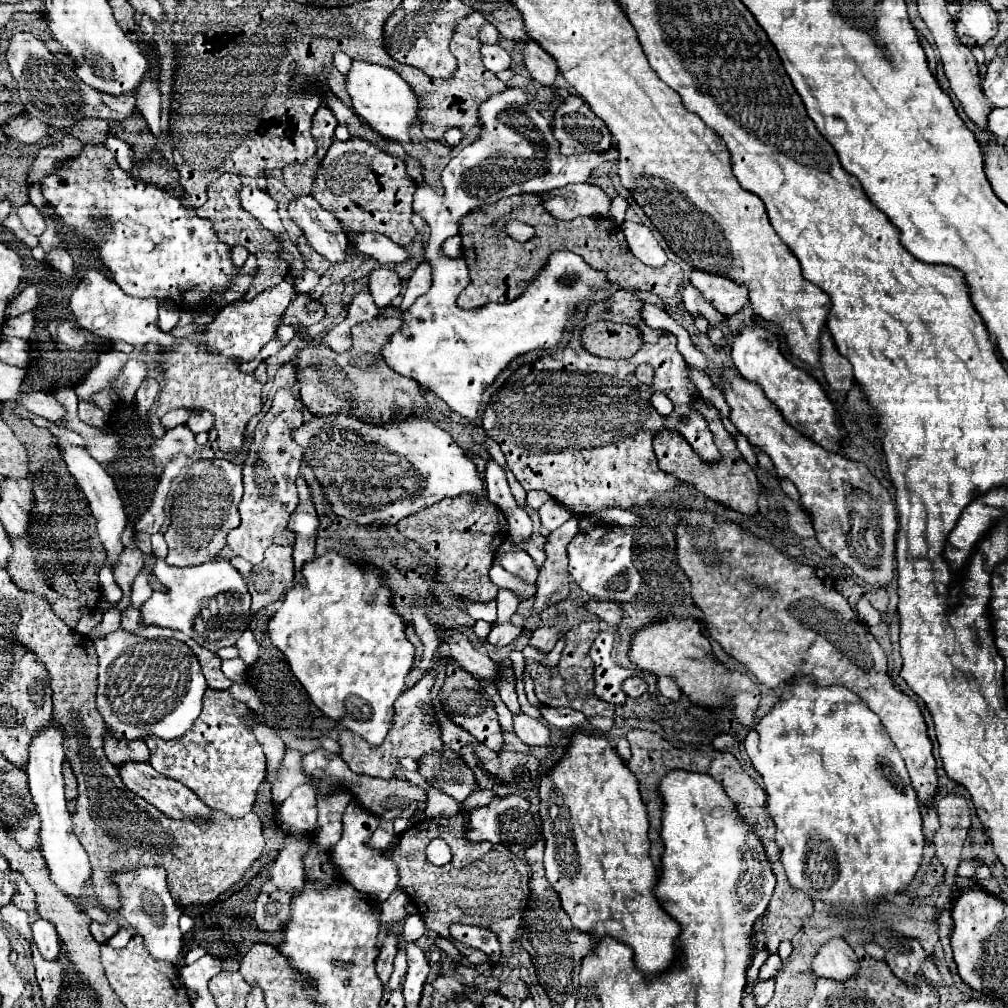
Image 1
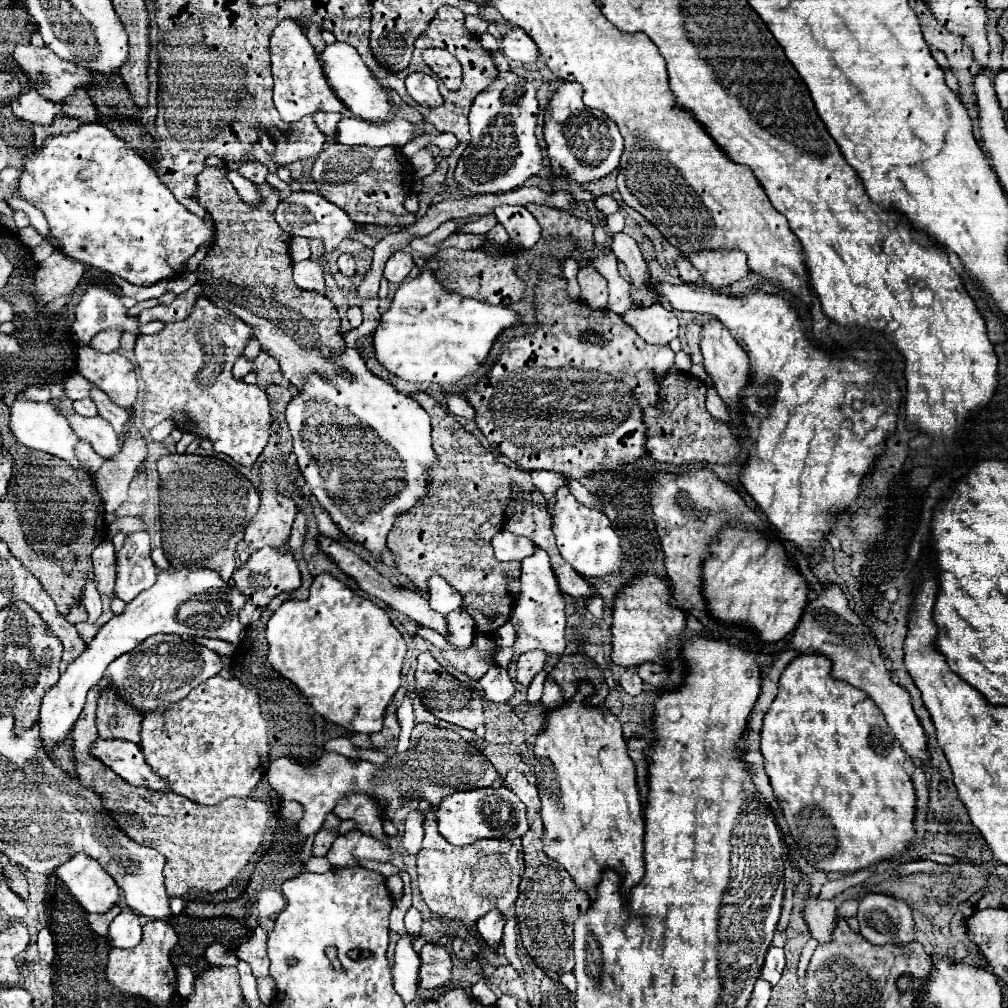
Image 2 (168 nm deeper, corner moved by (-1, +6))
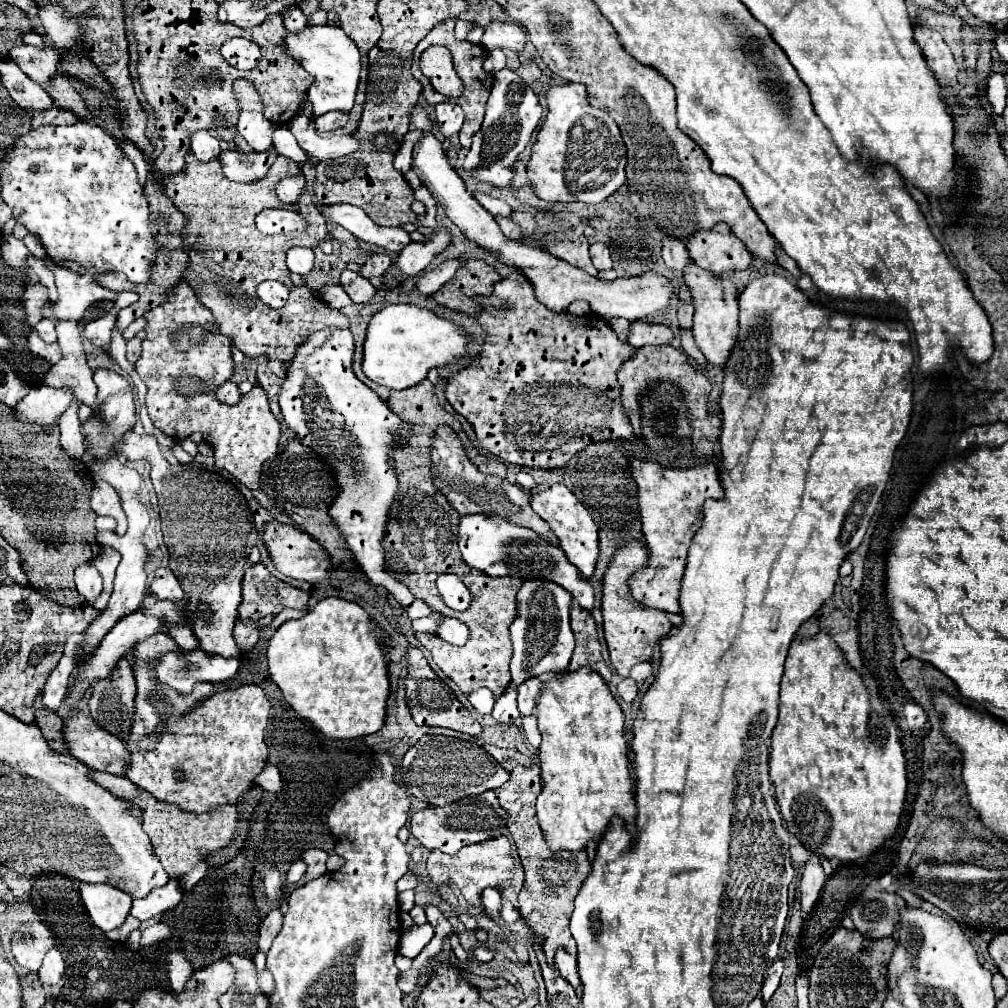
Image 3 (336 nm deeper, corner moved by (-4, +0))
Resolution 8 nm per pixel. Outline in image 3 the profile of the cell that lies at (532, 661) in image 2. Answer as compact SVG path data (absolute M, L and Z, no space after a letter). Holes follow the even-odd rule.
M537 676L535 678L529 678L529 680L525 680L525 682L519 684L517 702L519 702L521 716L533 714L533 710L535 710L535 698L541 694L541 690L543 690L543 682Z

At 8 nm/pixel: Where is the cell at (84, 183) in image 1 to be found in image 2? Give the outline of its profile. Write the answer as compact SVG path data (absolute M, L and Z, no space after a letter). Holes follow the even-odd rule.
M100 122L80 124L74 132L50 136L42 148L28 152L18 192L24 200L44 212L50 236L56 240L54 246L66 256L84 266L116 274L136 286L150 286L158 280L180 276L186 260L204 242L214 238L214 222L206 222L178 204L150 164Z

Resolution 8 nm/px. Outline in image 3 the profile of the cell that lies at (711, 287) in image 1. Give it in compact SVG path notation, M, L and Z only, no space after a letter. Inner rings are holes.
M723 224L713 230L699 230L687 240L687 250L699 268L715 276L747 270L751 264L751 254L743 242L739 242L739 238L731 234L729 226Z

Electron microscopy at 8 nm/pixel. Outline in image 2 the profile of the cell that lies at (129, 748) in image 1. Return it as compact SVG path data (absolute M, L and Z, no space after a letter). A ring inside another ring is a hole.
M112 682L100 690L98 708L96 708L96 726L102 738L120 738L130 742L140 742L140 722L142 714L136 712L130 704L124 704L120 696L116 696L116 688Z

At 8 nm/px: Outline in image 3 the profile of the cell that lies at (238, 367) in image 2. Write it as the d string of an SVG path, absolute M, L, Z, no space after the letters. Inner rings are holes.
M229 380L229 382L225 382L223 386L219 386L219 390L215 390L215 396L217 396L221 402L235 404L235 402L239 402L241 392L239 392L239 386Z

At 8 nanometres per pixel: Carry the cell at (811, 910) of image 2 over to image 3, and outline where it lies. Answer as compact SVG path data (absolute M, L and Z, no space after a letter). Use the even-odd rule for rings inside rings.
M813 856L801 876L801 910L803 916L809 916L815 908L815 904L819 902L821 890L825 886L825 874L823 868L819 864L819 856Z

